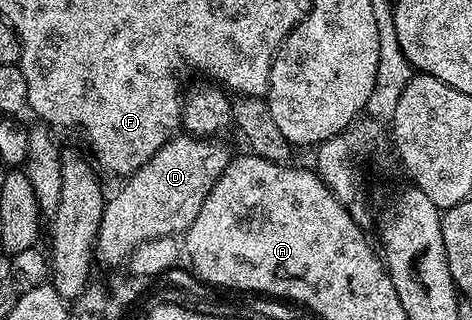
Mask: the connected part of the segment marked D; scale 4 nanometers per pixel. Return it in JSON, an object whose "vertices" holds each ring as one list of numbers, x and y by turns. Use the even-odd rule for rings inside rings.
{"vertices":[[192,134,173,136,150,162,127,177,113,196,111,193,107,197,96,235,94,256,99,263,101,260,104,264,123,265,132,249,144,241,187,232,194,218,198,218,206,194,210,194,230,159,227,146,212,139,216,138,197,138]]}

